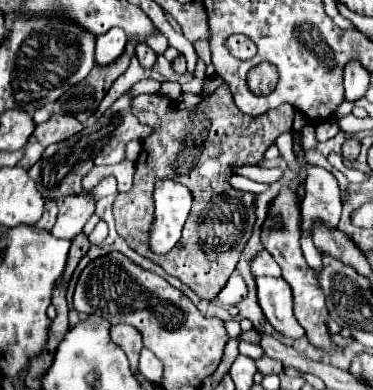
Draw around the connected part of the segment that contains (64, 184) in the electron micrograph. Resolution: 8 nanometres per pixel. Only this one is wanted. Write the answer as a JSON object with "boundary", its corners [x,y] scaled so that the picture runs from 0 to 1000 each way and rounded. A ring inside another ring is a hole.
{"boundary":[[[346,236],[324,246],[282,292],[271,308],[255,313],[255,323],[223,328],[212,344],[190,349],[185,359],[137,369],[121,379],[115,400],[78,431],[78,451],[94,462],[99,487],[126,513],[158,513],[185,497],[217,497],[217,456],[249,431],[249,426],[298,426],[319,421],[335,405],[335,369],[346,359],[378,359],[405,349],[405,328],[383,323],[351,287],[351,246]]]}

